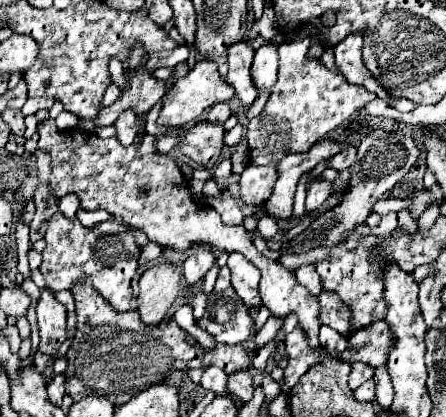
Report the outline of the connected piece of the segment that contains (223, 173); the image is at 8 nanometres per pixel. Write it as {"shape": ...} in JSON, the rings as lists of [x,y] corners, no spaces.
{"shape":[[[221,160],[221,164],[215,168],[215,172],[213,172],[213,180],[217,182],[217,186],[219,188],[225,188],[227,186],[227,180],[229,180],[229,176],[231,176],[233,172],[231,172],[231,160]]]}

